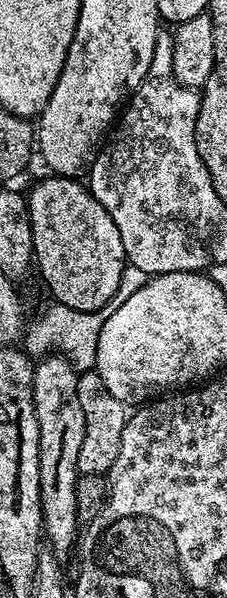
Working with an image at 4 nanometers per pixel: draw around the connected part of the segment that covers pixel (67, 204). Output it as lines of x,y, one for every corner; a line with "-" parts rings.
45,176
49,178
45,178
41,183
38,184
37,187
34,188
33,191
28,191
27,197
29,200
29,215
31,216
31,232
33,233
33,257
35,259
35,270
36,273
41,273
41,278
43,281
49,285
49,290
54,294
56,301
60,303
62,306
66,306
67,308
75,308
79,312
91,312
92,310
98,310
99,308
103,308
103,304
107,304
107,300
111,300
111,296
115,296
115,288
119,288
119,276
123,276
123,268
127,265
127,259
125,256
125,249
123,248
123,240
119,240
119,228
115,228
115,220
111,220
111,216
107,216
107,208
103,208
103,204
99,204
99,200
95,200
95,196
90,192
88,185
82,184
80,186
80,181
77,178
63,178
60,176

